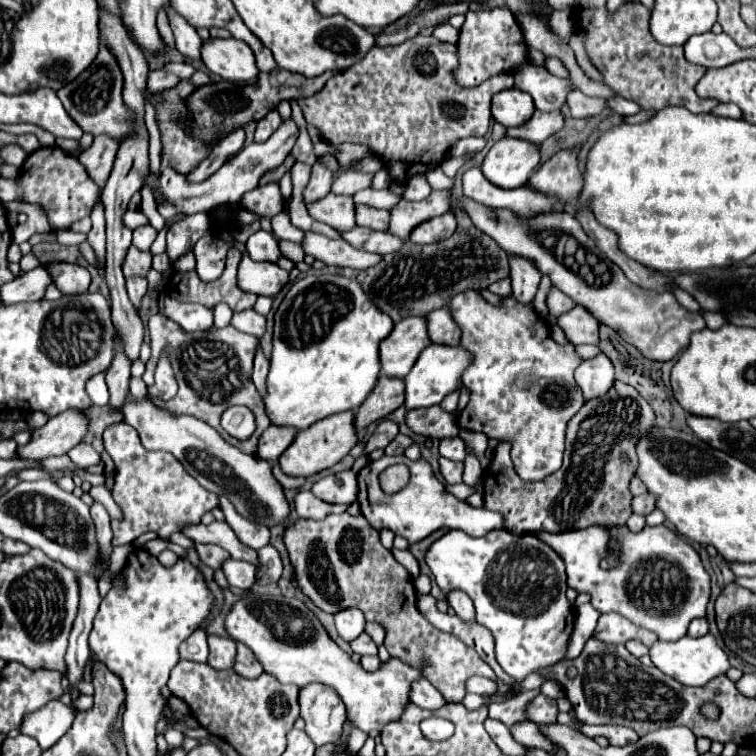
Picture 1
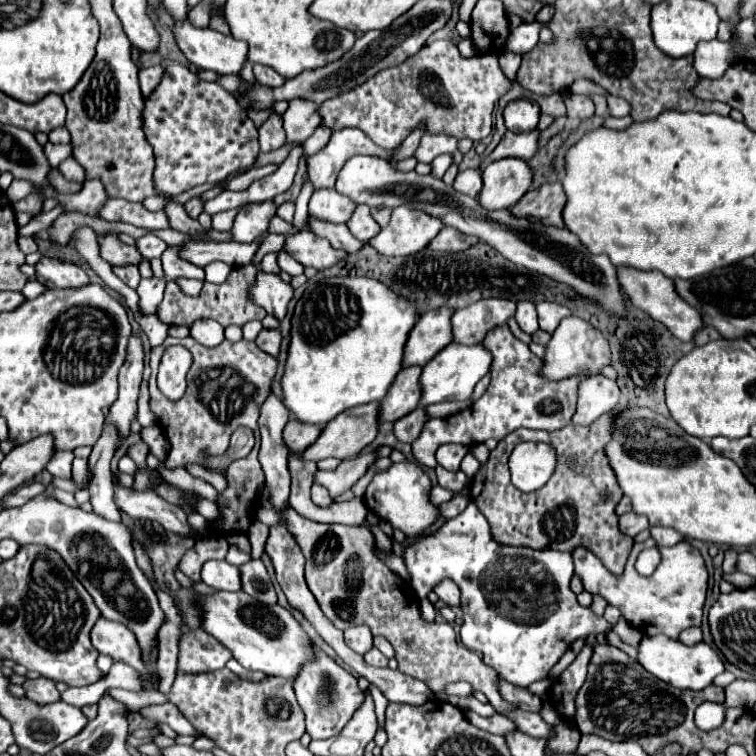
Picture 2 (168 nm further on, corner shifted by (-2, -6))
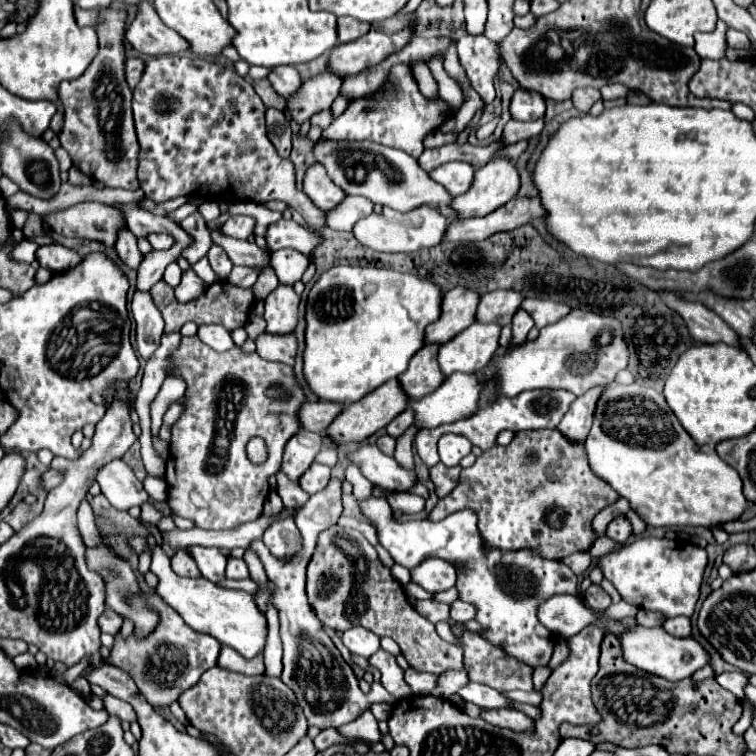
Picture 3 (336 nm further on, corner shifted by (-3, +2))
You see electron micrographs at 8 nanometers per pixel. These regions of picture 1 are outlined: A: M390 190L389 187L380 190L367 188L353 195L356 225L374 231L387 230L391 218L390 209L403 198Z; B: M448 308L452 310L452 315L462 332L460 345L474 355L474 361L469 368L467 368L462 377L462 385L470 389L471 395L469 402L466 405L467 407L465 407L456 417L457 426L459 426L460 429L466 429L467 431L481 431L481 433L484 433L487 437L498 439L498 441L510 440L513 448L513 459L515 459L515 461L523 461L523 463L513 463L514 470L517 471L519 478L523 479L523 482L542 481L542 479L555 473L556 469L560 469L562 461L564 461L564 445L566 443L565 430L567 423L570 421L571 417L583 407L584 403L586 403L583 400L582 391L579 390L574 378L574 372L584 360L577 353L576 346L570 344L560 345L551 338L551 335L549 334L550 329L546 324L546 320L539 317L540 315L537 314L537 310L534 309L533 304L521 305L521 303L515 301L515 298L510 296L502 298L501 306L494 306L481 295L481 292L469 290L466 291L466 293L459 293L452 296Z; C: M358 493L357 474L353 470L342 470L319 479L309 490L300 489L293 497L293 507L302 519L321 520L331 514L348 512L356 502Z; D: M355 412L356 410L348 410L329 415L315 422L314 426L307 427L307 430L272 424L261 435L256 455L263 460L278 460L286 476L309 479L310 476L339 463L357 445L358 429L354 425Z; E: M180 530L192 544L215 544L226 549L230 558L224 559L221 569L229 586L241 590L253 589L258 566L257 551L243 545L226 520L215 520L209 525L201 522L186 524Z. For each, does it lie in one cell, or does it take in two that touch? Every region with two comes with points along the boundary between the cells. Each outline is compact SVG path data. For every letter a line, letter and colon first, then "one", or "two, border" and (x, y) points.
A: two, border (356, 205), (363, 203), (389, 210)
B: one
C: two, border (309, 489), (323, 501), (350, 505)
D: two, border (300, 430), (289, 445), (278, 459)
E: two, border (230, 558), (246, 560), (256, 565)

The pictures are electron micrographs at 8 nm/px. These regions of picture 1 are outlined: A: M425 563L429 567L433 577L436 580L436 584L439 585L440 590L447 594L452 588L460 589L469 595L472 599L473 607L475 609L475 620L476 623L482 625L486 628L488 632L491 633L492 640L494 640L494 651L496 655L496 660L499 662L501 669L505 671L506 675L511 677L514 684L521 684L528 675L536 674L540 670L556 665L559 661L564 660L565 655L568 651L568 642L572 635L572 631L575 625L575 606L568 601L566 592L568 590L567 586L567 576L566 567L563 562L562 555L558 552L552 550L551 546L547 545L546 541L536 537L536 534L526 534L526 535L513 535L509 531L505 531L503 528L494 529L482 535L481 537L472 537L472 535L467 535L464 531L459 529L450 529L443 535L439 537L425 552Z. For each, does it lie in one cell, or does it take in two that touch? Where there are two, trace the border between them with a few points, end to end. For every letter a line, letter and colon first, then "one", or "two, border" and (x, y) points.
A: one

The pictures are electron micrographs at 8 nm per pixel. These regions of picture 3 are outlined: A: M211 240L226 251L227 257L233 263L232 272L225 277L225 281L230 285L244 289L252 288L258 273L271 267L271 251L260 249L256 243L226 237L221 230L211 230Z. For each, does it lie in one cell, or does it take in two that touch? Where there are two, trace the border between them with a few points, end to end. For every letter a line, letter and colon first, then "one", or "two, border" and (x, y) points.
A: two, border (233, 266), (251, 266), (258, 272)

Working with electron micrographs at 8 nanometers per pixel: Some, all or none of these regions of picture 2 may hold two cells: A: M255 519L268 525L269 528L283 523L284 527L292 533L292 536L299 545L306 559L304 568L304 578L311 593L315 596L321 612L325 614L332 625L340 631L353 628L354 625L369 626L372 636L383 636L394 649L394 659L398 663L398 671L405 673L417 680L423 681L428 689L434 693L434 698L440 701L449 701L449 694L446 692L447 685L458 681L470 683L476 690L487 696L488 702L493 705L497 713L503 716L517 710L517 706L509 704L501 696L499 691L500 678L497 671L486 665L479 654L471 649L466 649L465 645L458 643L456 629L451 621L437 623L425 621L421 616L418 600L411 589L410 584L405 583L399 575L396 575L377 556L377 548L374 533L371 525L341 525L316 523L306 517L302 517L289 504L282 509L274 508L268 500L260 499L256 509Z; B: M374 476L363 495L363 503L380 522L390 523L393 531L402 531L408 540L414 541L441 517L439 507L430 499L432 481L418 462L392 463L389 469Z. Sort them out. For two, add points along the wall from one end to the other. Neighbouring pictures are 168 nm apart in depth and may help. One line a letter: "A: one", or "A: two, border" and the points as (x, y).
A: one
B: one

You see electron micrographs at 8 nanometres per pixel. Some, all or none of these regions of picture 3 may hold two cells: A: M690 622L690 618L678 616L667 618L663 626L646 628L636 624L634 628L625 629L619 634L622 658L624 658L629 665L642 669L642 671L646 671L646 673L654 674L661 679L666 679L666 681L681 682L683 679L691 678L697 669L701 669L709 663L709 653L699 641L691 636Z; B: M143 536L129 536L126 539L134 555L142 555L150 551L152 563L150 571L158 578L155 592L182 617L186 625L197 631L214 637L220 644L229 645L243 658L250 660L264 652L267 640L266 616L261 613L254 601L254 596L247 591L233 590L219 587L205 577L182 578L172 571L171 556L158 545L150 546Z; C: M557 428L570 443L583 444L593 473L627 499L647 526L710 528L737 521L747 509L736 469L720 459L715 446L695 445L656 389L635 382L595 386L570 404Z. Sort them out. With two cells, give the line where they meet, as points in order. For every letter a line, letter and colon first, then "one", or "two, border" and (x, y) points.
A: two, border (662, 627), (678, 637), (690, 636)
B: one
C: two, border (606, 386), (597, 398), (589, 433), (583, 444)

